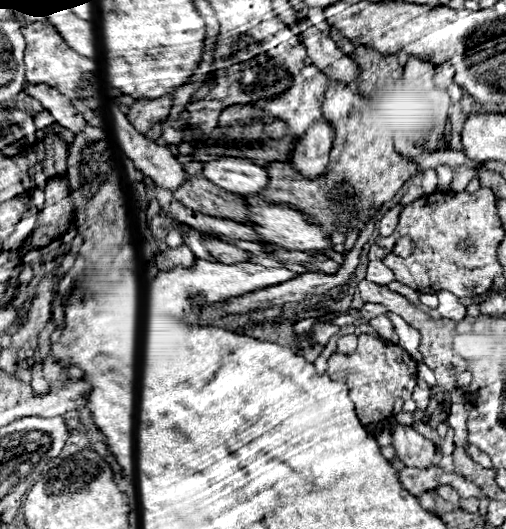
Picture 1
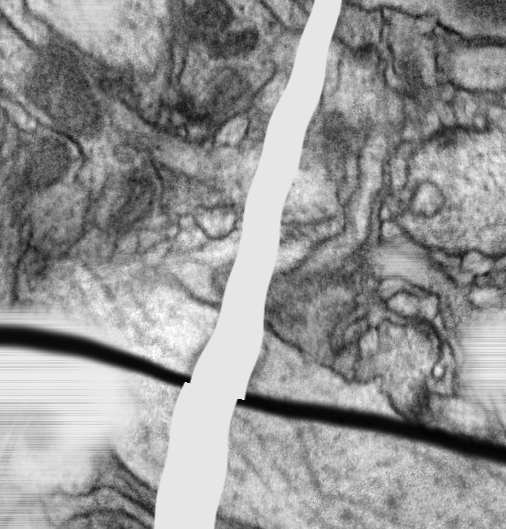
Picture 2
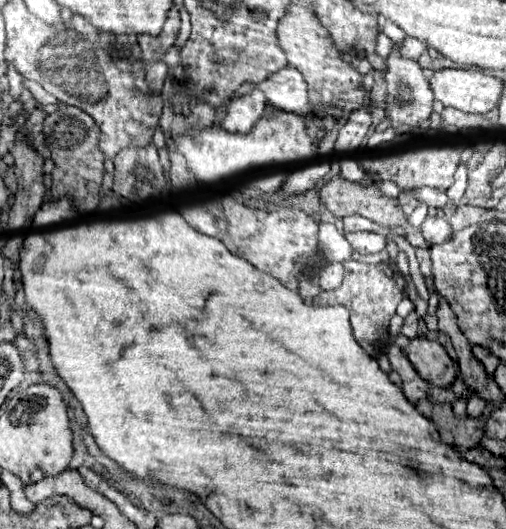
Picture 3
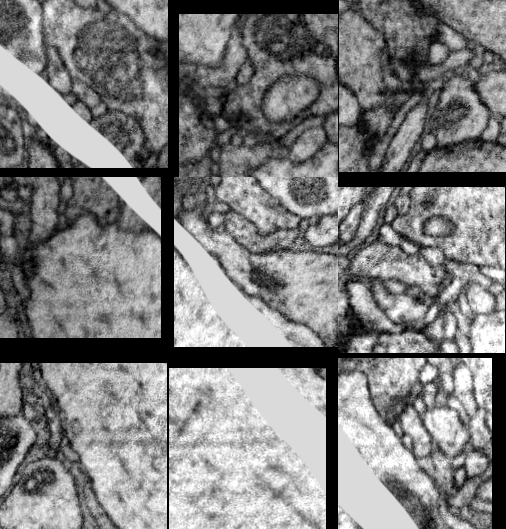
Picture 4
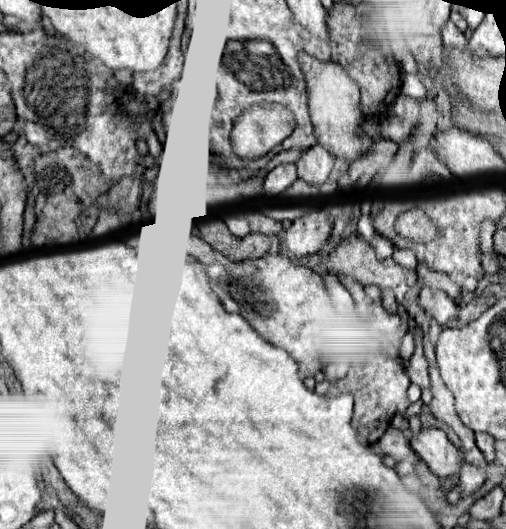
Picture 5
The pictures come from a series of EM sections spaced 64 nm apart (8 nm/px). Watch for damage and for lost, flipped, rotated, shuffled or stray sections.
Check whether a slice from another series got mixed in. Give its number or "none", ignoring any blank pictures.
none

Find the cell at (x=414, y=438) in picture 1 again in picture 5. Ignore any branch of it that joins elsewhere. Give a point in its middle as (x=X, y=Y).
(x=442, y=459)

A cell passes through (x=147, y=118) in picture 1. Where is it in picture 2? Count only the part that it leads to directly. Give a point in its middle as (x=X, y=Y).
(x=147, y=89)

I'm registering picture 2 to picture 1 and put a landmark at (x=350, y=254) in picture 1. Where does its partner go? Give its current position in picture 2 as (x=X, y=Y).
(x=356, y=211)

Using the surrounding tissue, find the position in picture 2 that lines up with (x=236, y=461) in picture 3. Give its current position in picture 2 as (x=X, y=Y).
(x=296, y=498)

